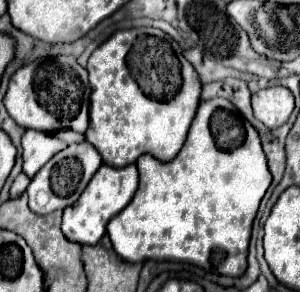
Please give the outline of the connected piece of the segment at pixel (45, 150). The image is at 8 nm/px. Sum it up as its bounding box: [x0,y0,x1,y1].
[22,130,84,178]

